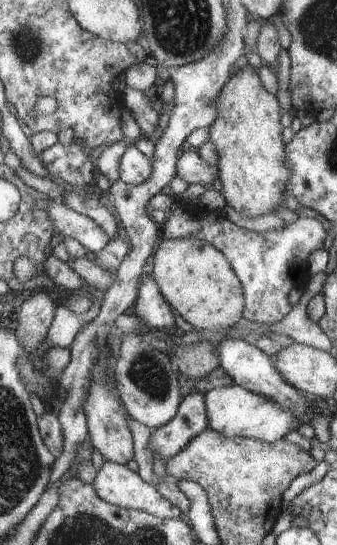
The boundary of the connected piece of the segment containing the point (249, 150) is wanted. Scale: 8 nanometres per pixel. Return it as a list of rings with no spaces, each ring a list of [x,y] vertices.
[[[249,66],[230,76],[228,83],[222,87],[218,99],[214,101],[214,107],[216,107],[216,119],[209,127],[209,141],[218,149],[218,179],[222,183],[221,194],[226,200],[226,205],[230,205],[238,216],[250,219],[275,213],[276,203],[284,203],[282,199],[284,189],[293,175],[288,165],[284,165],[284,141],[280,137],[282,133],[280,105],[276,97],[262,87],[258,73]]]

